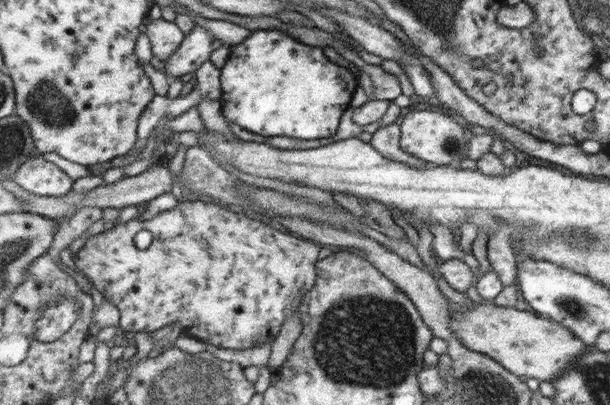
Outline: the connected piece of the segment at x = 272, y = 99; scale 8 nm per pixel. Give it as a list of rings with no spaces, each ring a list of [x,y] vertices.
[[[256,30],[241,44],[230,47],[229,58],[227,59],[226,65],[224,65],[224,69],[222,69],[222,91],[220,100],[226,119],[241,126],[248,132],[258,134],[264,138],[284,136],[298,140],[314,140],[328,138],[328,135],[334,135],[334,131],[336,131],[336,127],[338,127],[340,113],[348,107],[350,97],[352,97],[352,93],[354,93],[354,75],[348,73],[346,68],[340,69],[338,65],[330,63],[330,61],[322,55],[322,48],[303,44],[280,30]]]

